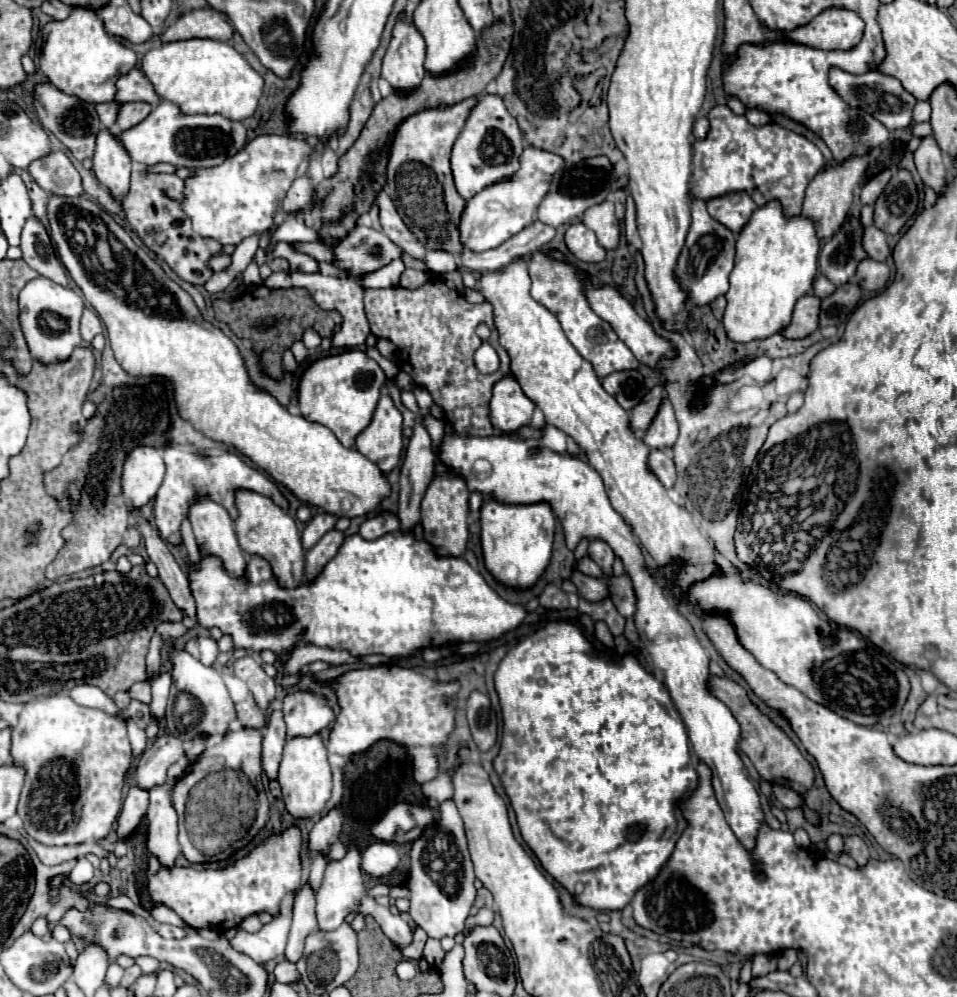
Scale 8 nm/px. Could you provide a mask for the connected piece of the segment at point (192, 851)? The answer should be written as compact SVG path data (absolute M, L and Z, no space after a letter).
M239 730L239 732L227 732L223 738L209 738L205 750L197 756L197 760L191 762L189 766L189 772L183 774L181 778L177 778L177 784L173 786L173 806L177 810L177 816L179 816L179 844L181 844L181 852L183 856L189 860L189 862L205 862L205 856L191 844L189 836L187 836L187 830L183 826L183 810L185 810L185 800L187 800L187 794L191 790L193 784L197 784L199 780L203 780L207 774L213 774L213 772L219 772L219 770L243 770L249 778L261 778L261 732L259 730Z

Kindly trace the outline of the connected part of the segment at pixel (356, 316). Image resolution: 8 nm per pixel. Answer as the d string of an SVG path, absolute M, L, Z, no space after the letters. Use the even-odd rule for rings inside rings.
M277 272L271 274L265 280L267 288L289 288L289 286L303 286L309 288L311 296L315 298L317 306L323 310L337 310L343 316L343 322L347 324L347 332L339 332L333 336L331 346L333 348L361 348L365 344L365 338L369 334L369 322L363 310L363 288L353 278L335 278L335 276L323 276L323 274L301 274L301 272Z

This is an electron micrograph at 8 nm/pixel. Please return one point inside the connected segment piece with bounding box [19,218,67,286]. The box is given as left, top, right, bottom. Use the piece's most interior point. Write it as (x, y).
(36, 246)

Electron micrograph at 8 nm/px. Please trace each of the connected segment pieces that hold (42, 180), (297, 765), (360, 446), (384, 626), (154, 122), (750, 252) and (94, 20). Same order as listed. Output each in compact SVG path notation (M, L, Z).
M53 150L49 156L45 156L45 160L35 160L29 166L29 174L43 190L51 194L57 194L57 196L85 194L79 172L61 150Z
M319 734L311 736L311 738L291 738L285 744L283 750L283 760L279 764L279 776L277 776L279 784L281 784L281 798L285 802L287 812L297 818L313 818L315 814L323 812L327 800L331 798L331 768L327 762L327 748L321 740Z
M387 394L381 396L369 426L357 434L355 448L377 464L383 474L389 474L399 464L403 450L401 412L393 406Z
M411 530L389 532L377 540L365 540L359 534L345 536L337 556L325 566L325 572L317 576L317 584L301 584L295 590L279 588L271 566L259 556L249 558L247 574L241 580L233 580L223 570L221 560L205 556L201 568L191 566L189 580L197 602L197 620L203 628L221 628L223 634L233 638L233 648L247 648L253 652L269 648L283 662L287 662L293 648L301 644L339 648L353 656L383 654L387 658L397 658L411 656L427 646L439 648L459 642L489 642L519 626L527 616L525 606L503 600L465 558L437 554L433 544L417 540Z
M159 102L153 112L141 120L141 124L117 132L119 142L129 152L129 158L139 164L159 164L169 162L187 168L207 168L217 166L223 160L235 156L247 142L245 126L241 122L227 120L221 114L195 114L185 116L173 102Z
M775 200L757 208L737 238L735 268L725 294L727 308L723 326L727 338L745 344L765 340L789 326L795 302L811 290L817 274L817 254L819 240L809 218L785 218L781 204Z
M73 8L65 20L51 20L43 26L43 34L47 34L39 58L43 74L61 92L69 92L89 104L111 102L117 92L117 76L129 72L137 62L133 50L109 36L97 14L89 8Z

